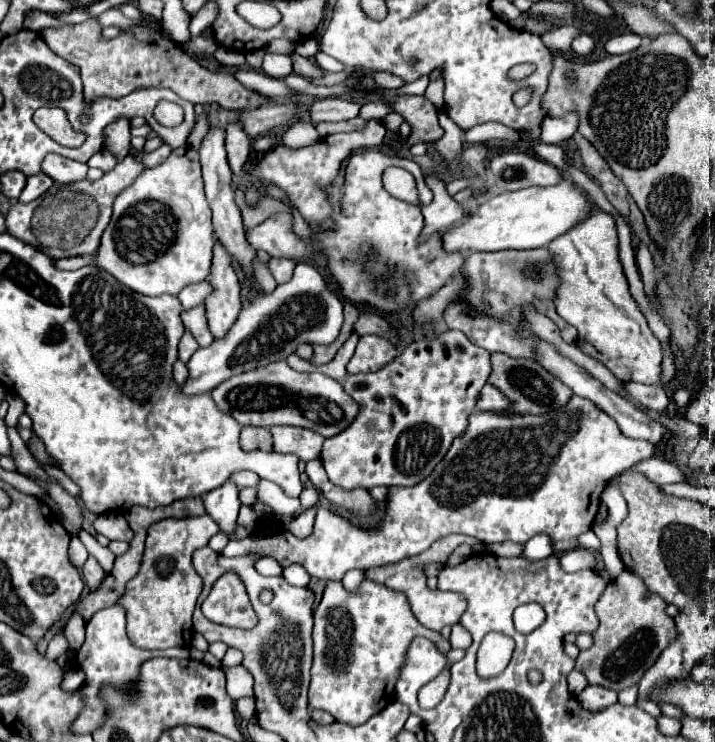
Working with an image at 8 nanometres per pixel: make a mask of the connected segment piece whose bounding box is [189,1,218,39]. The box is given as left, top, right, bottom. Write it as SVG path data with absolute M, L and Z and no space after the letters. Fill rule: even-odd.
M214 1L207 2L195 15L191 17L191 39L200 36L203 29L210 27L217 15L217 4Z

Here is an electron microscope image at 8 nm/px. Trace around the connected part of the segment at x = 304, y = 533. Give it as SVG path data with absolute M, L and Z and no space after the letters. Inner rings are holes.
M315 507L307 509L307 511L293 519L288 526L288 530L299 539L308 537L313 530L316 512L317 509Z

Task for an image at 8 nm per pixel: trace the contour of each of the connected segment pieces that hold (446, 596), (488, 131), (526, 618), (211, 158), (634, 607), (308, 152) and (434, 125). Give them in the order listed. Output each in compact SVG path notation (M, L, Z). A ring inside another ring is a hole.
M466 535L444 537L444 539L436 541L428 551L424 551L424 553L420 553L420 555L408 559L408 561L400 561L400 563L396 563L396 565L384 565L384 567L376 567L376 569L368 569L366 575L368 575L368 579L372 579L372 581L380 581L380 583L384 583L384 585L388 585L388 587L392 587L392 589L400 589L400 591L408 597L416 619L418 619L424 627L428 627L428 629L432 629L432 631L440 631L440 629L446 627L446 625L456 625L456 623L460 621L460 615L466 611L466 605L468 605L468 603L466 603L464 595L460 595L460 593L452 593L452 591L430 591L430 589L426 587L426 575L424 575L422 567L424 567L426 563L432 563L432 561L446 561L446 559L452 555L452 551L454 551L458 545L462 545L462 543L466 543L466 545L470 545L470 547L480 545L478 539L472 539L472 537L466 537Z
M482 123L476 127L470 127L464 131L464 139L468 143L486 143L490 139L506 139L506 141L518 141L518 131L502 125L502 123Z
M528 603L528 605L520 605L514 611L514 625L520 633L532 633L536 627L540 627L546 619L546 613L542 609L542 605L538 603Z
M212 127L210 133L204 137L202 147L200 147L200 163L202 163L202 173L204 173L204 183L206 183L206 197L214 215L214 235L216 239L228 249L232 251L234 259L242 265L242 271L246 275L252 275L252 259L256 255L256 251L248 245L246 237L244 237L244 225L242 225L242 217L240 217L240 209L234 203L234 185L232 185L232 171L228 167L228 159L226 159L226 149L224 149L224 131L218 127Z
M624 569L606 585L596 603L600 625L592 633L594 645L586 651L580 651L576 669L586 675L590 685L602 685L612 691L622 691L638 683L644 671L656 663L660 653L676 637L674 619L664 611L666 605L668 603L660 595L652 593L636 573Z
M370 121L366 129L362 131L328 135L320 139L318 143L310 147L302 147L298 151L292 151L286 145L278 145L270 153L266 153L262 161L256 165L256 169L250 173L260 181L272 181L278 187L282 187L288 193L290 201L298 207L302 217L308 221L308 225L318 227L330 219L330 211L332 211L326 199L324 187L330 185L330 181L336 177L338 169L352 155L352 151L362 149L362 147L380 147L384 141L384 135L386 135L386 127L380 121Z
M404 95L396 99L386 99L392 107L412 125L410 143L432 143L444 135L444 129L438 123L436 107L422 95Z

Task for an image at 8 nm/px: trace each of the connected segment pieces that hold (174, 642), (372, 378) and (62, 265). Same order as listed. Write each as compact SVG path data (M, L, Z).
M208 515L164 519L150 525L140 573L126 585L124 597L118 601L128 613L128 637L134 647L190 647L192 613L203 585L202 578L192 567L192 553L206 547L210 537L216 533L218 525Z
M446 329L446 331L442 331L438 337L426 337L426 339L422 339L422 341L416 341L416 343L408 345L408 349L404 349L404 353L402 353L400 357L396 357L396 361L388 363L384 369L380 369L380 371L376 371L376 373L368 373L368 375L348 375L346 381L344 381L344 389L346 389L346 393L360 405L360 411L358 411L358 415L354 417L352 425L348 425L344 431L340 431L338 435L328 437L328 439L324 441L324 447L322 447L320 457L322 457L322 465L324 465L330 481L332 481L334 485L344 487L344 489L356 489L356 487L372 489L372 487L376 487L376 485L386 485L386 487L388 487L388 485L400 485L400 487L408 487L408 485L420 483L420 481L436 467L436 463L442 461L442 457L444 457L446 451L450 449L454 437L458 437L460 433L464 433L464 429L466 429L466 425L468 425L468 415L474 411L478 393L480 393L480 389L484 387L490 371L492 371L492 369L490 369L490 351L474 345L464 333Z
M96 253L92 255L76 255L76 257L66 257L66 259L58 259L56 267L58 269L80 269L88 263L92 263L96 259Z

